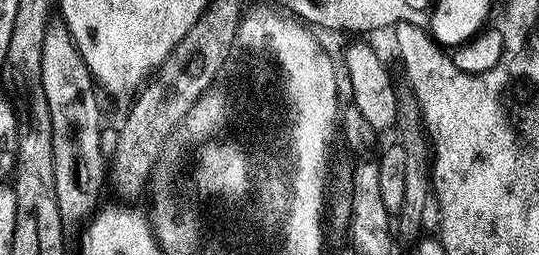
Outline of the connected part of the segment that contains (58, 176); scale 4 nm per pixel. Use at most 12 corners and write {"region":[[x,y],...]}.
{"region":[[64,22],[43,39],[56,204],[86,220],[105,179],[93,76]]}

